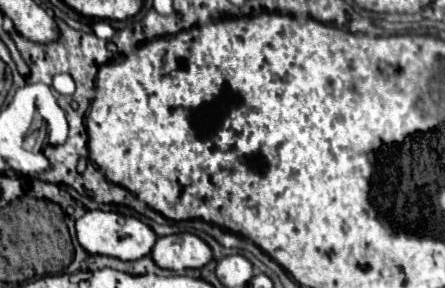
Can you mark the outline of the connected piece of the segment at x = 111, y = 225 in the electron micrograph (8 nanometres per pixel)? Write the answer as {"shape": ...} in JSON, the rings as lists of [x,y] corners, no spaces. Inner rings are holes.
{"shape":[[[96,209],[86,211],[80,219],[76,219],[76,239],[90,255],[108,255],[122,261],[136,261],[152,251],[158,237],[148,225],[134,217]]]}

